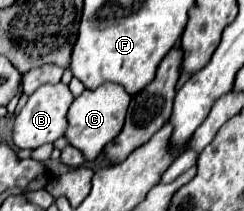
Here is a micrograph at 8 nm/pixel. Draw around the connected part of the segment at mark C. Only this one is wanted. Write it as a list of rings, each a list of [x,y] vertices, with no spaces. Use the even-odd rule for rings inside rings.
[[[105,83],[93,91],[89,89],[83,91],[79,97],[75,97],[67,113],[69,127],[65,131],[65,137],[69,139],[69,145],[83,151],[87,161],[95,159],[101,153],[101,149],[121,131],[129,101],[131,95],[127,95],[125,89],[121,89],[121,85],[113,85],[113,83]]]

